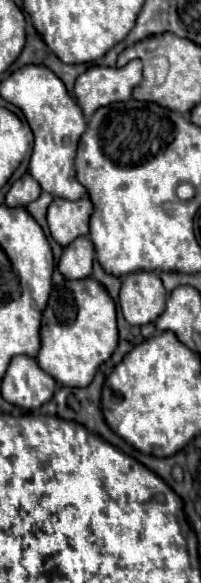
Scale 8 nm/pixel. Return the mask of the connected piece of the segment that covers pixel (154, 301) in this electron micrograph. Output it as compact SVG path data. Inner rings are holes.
M136 272L122 278L120 308L130 326L156 322L164 312L166 290L156 272Z

